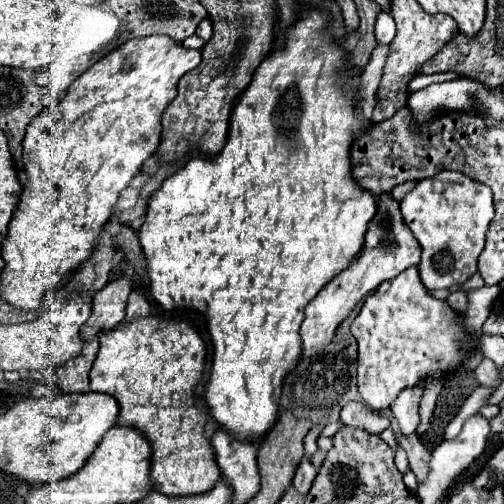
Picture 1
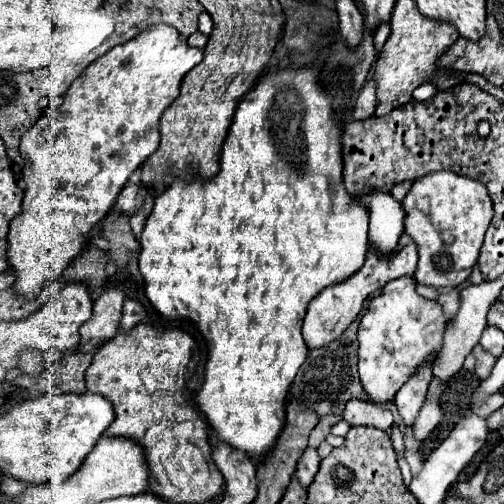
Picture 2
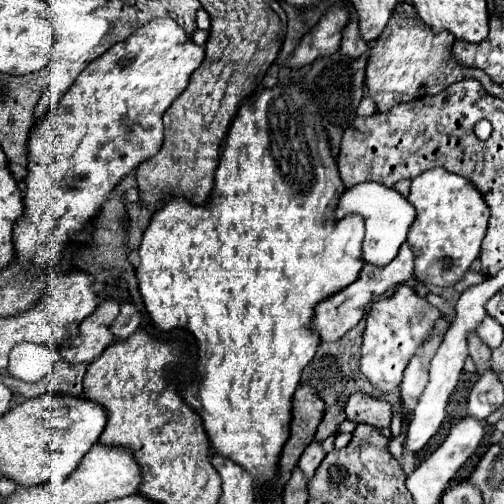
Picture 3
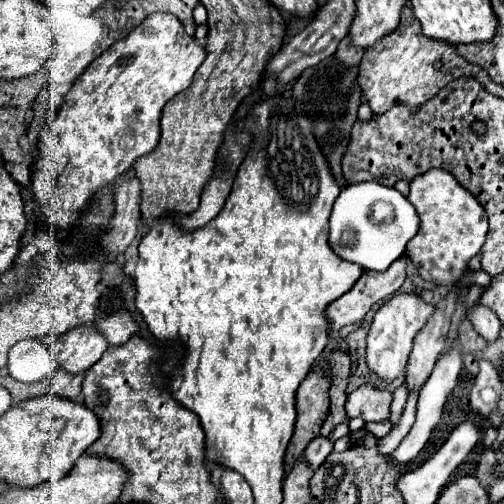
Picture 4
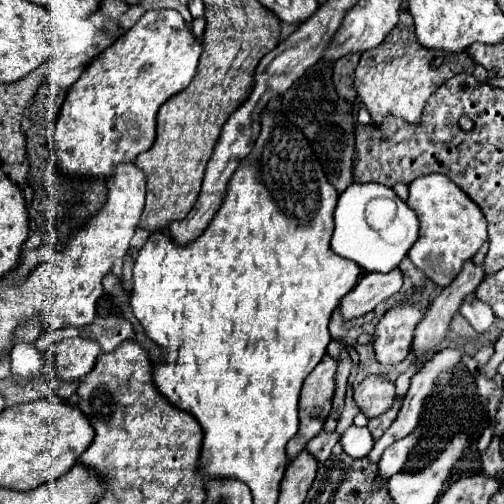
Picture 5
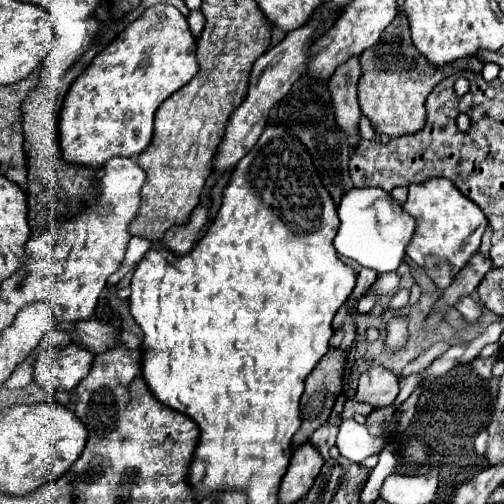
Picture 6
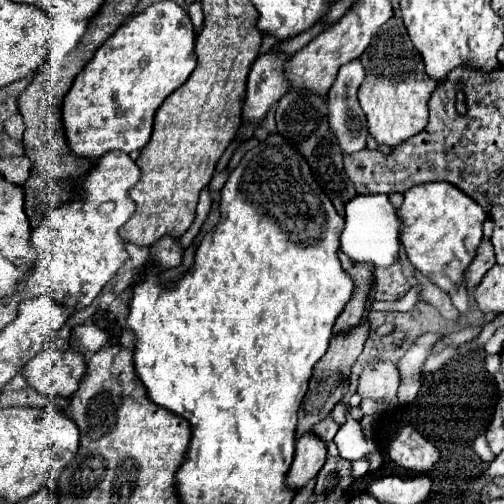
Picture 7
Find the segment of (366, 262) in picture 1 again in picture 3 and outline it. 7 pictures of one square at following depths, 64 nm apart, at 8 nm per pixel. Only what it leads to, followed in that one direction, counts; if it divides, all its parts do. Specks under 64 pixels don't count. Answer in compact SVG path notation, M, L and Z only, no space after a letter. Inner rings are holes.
M404 244L400 248L400 254L396 256L396 260L392 260L392 264L388 264L384 268L372 268L372 264L366 264L356 282L352 282L348 288L344 288L342 292L326 298L324 302L320 302L316 306L314 330L320 334L322 342L334 342L334 340L342 338L350 328L354 328L362 320L366 306L370 306L382 294L394 290L396 284L406 282L412 274L414 274L414 256L412 256L412 250L408 248L408 244Z

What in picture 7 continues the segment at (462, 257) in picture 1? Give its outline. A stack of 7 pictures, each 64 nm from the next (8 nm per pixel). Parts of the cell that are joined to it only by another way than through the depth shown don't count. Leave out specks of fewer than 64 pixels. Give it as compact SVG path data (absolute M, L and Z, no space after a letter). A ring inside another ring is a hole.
M424 182L404 192L404 202L396 214L400 216L400 222L402 222L400 242L406 250L408 260L450 296L459 312L466 314L470 308L470 301L467 290L464 288L464 274L472 264L478 244L482 240L482 224L486 220L486 212L482 210L482 206L450 182Z

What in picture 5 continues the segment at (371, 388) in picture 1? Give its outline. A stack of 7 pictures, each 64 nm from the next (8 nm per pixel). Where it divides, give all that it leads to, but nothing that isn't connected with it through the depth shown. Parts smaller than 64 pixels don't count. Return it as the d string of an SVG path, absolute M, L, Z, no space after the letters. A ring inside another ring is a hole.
M398 304L384 314L374 332L374 350L380 364L396 366L406 358L414 338L414 328L424 312L426 310L420 304Z

